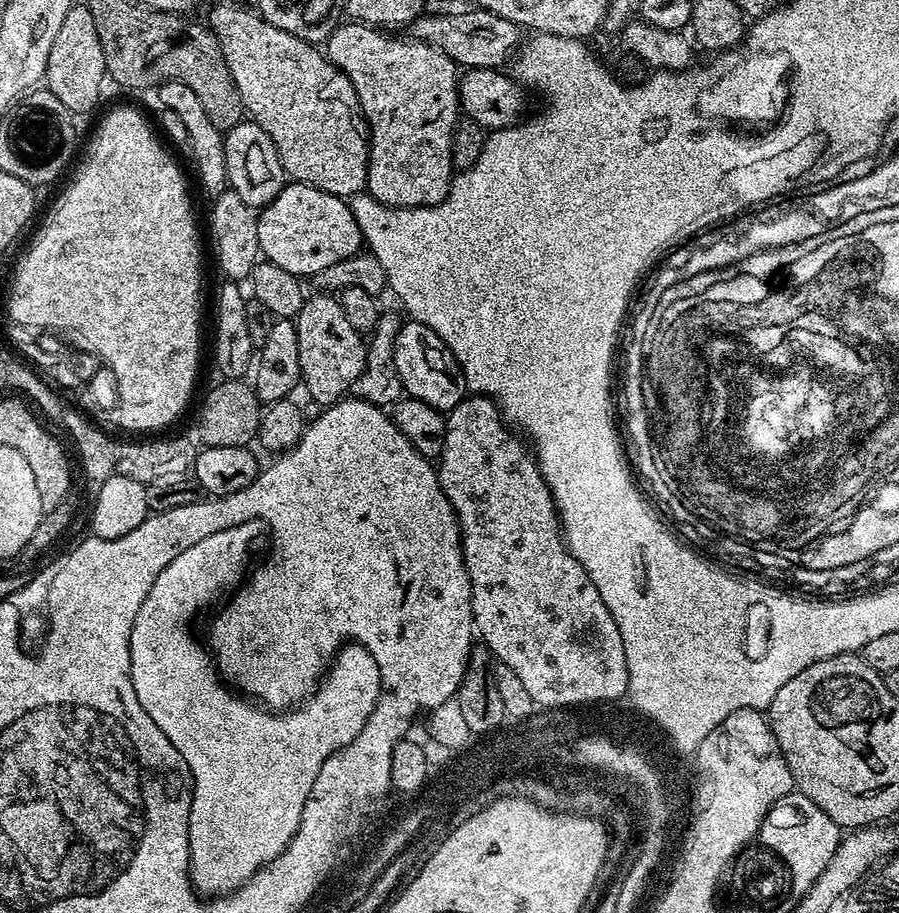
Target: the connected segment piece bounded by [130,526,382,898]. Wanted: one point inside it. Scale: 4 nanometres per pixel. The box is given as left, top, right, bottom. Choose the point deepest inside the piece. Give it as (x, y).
(253, 771)

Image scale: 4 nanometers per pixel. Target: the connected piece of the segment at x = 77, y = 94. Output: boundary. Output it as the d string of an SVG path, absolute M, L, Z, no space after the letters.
M75 5L67 12L50 48L44 79L47 91L54 93L68 112L73 115L87 115L100 98L106 73L105 54L102 52L102 44L98 42L98 30L94 25L93 15L86 6Z

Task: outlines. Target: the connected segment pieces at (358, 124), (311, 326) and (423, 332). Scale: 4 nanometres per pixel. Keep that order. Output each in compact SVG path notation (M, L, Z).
M216 4L212 9L210 8L207 9L207 12L209 12L208 17L206 17L206 23L222 46L222 54L232 71L234 86L238 86L238 94L242 94L244 111L255 124L262 126L262 130L266 130L266 134L270 134L270 138L278 150L278 158L282 162L285 173L297 184L309 184L326 194L334 194L341 198L351 198L359 192L365 191L368 186L368 145L370 143L370 133L368 131L368 120L364 116L360 99L350 82L350 78L346 78L346 74L342 69L334 66L332 61L328 59L327 55L317 45L307 44L302 38L294 38L294 34L290 34L286 30L278 30L278 26L266 22L263 16L257 14L251 7L248 7L248 9L239 8L236 4Z
M332 294L309 295L294 323L298 330L298 362L303 391L308 391L320 406L345 399L358 374L362 374L368 357L365 337L350 326L339 299Z
M414 319L401 323L398 334L394 338L394 366L398 370L398 378L402 378L405 393L411 399L426 402L426 406L434 406L434 410L445 414L451 412L466 395L464 375L446 342L434 334L426 326Z

